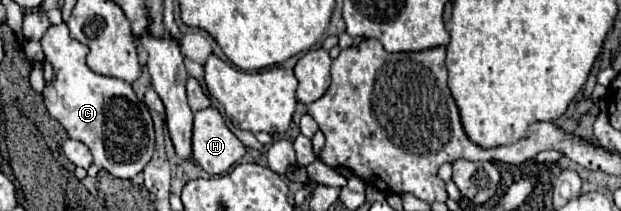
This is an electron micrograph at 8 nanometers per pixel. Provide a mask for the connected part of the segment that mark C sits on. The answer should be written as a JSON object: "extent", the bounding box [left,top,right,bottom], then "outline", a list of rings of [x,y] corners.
{"extent":[42,23,154,179],"outline":[[[64,23],[50,25],[50,29],[42,37],[42,49],[54,69],[52,81],[46,83],[46,87],[42,91],[50,117],[54,117],[58,123],[62,123],[72,139],[82,141],[92,151],[94,163],[100,169],[106,169],[108,173],[112,173],[114,177],[120,177],[120,179],[136,177],[146,167],[146,163],[150,161],[152,151],[154,151],[154,127],[152,127],[152,117],[150,117],[146,103],[136,97],[130,83],[114,79],[114,77],[102,77],[102,75],[96,75],[94,71],[90,71],[86,65],[86,53],[88,53],[86,45],[74,41]]]}

